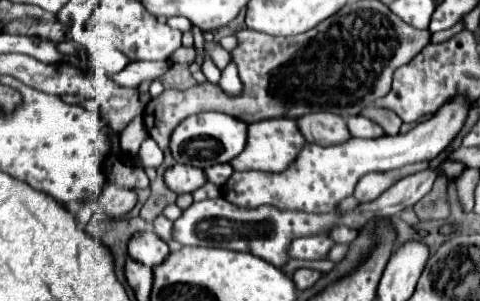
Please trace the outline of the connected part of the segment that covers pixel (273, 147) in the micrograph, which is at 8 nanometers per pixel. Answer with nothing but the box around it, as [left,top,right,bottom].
[231,117,307,173]

